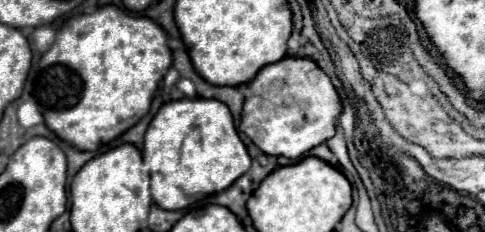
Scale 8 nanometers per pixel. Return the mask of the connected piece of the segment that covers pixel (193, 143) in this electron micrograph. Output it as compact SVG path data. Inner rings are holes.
M182 98L166 102L146 130L142 154L144 164L150 168L152 198L164 210L182 210L206 196L222 192L250 168L250 156L236 132L230 108L216 98Z

